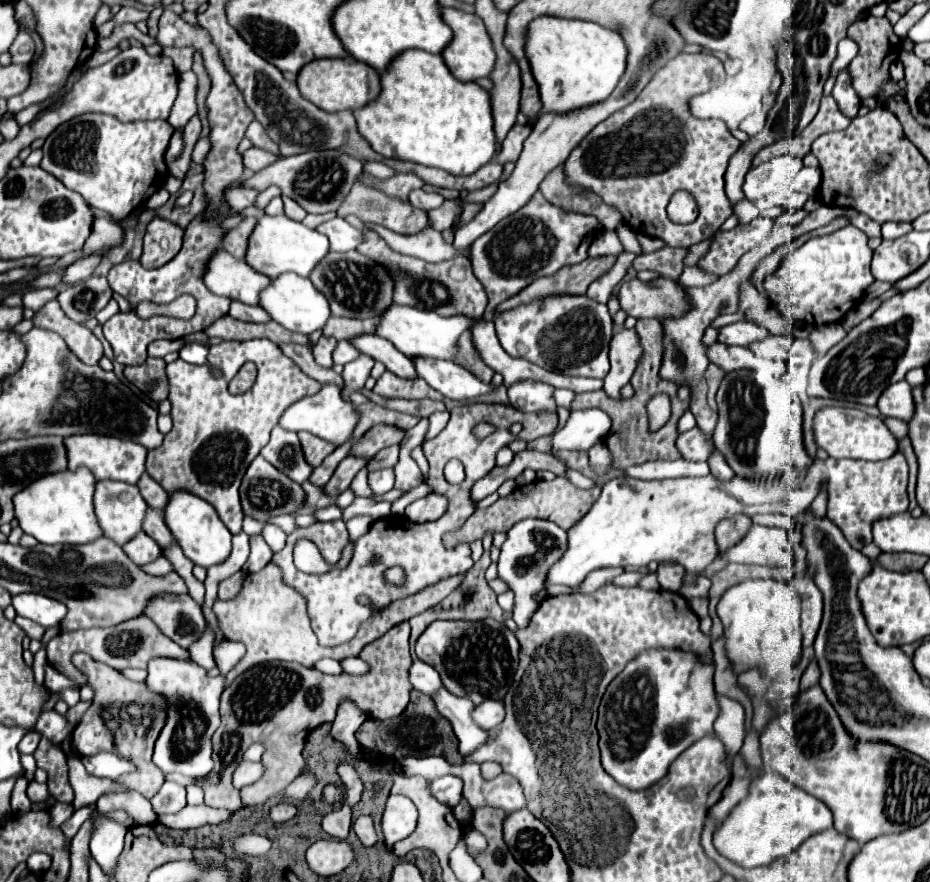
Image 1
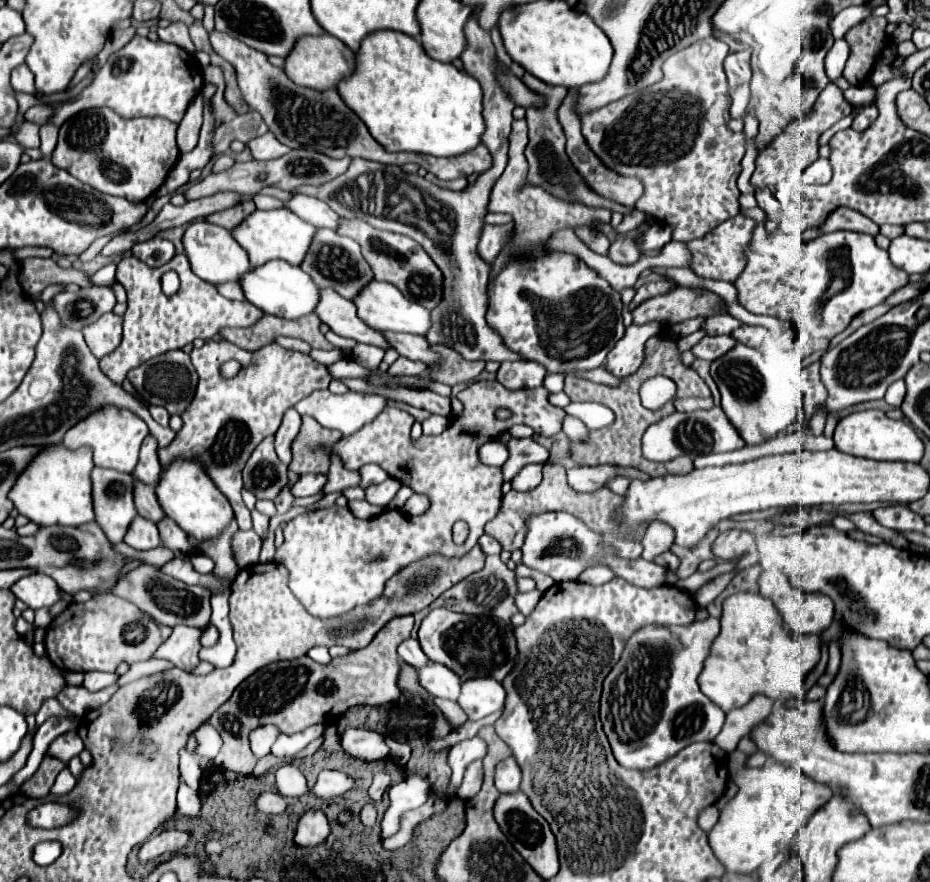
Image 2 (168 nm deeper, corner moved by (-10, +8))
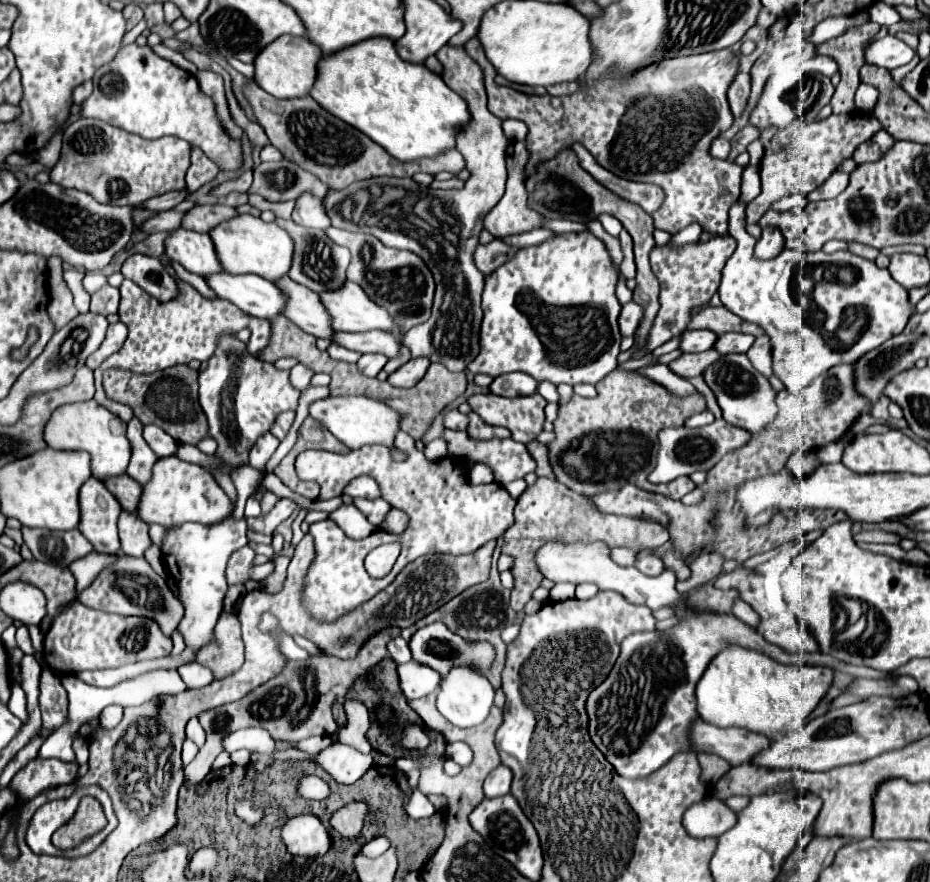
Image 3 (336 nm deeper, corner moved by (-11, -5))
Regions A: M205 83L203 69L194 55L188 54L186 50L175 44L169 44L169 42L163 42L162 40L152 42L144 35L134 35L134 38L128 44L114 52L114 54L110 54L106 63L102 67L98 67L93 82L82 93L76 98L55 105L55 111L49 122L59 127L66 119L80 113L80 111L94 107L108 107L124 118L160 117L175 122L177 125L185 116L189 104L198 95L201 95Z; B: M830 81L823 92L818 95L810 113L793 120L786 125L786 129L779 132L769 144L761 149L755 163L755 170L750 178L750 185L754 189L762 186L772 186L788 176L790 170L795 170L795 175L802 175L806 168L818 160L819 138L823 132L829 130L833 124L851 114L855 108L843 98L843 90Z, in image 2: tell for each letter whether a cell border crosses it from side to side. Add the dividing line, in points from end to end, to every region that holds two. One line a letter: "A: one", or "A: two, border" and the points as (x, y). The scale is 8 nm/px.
A: one
B: one

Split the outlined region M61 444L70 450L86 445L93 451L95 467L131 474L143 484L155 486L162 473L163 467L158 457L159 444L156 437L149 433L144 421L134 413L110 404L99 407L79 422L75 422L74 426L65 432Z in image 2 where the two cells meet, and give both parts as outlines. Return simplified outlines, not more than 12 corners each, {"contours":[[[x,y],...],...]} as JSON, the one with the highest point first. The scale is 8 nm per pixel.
{"contours":[[[107,404],[75,422],[61,444],[86,445],[95,467],[131,474],[149,428]],[[148,433],[131,472],[155,486],[162,473],[159,444]]]}

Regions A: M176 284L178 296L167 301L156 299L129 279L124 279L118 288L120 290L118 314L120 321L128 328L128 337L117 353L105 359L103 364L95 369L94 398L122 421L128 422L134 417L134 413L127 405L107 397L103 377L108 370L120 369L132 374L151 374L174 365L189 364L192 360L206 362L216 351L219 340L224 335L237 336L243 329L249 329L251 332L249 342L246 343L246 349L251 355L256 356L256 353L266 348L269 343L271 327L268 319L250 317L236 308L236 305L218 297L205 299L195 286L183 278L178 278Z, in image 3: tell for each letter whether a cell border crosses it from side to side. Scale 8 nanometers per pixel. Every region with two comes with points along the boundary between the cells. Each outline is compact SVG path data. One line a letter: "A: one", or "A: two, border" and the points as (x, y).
A: one

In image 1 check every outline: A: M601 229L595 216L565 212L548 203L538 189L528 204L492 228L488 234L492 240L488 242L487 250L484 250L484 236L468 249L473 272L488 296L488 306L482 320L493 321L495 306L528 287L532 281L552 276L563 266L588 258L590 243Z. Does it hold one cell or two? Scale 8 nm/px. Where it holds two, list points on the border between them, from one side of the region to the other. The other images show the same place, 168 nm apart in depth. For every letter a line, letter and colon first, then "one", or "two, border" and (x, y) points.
A: one

